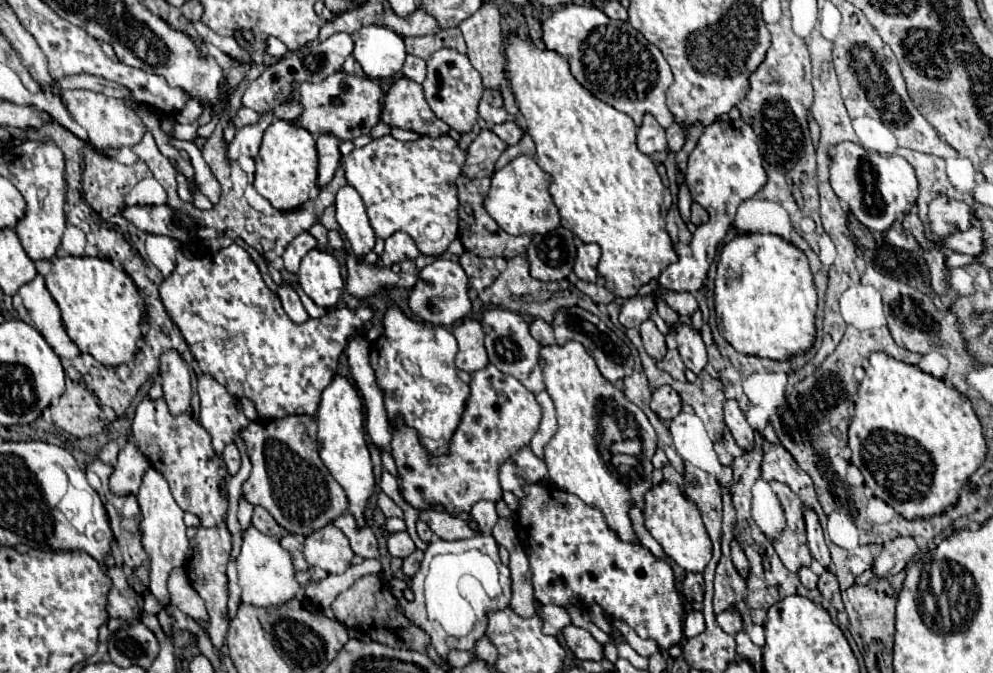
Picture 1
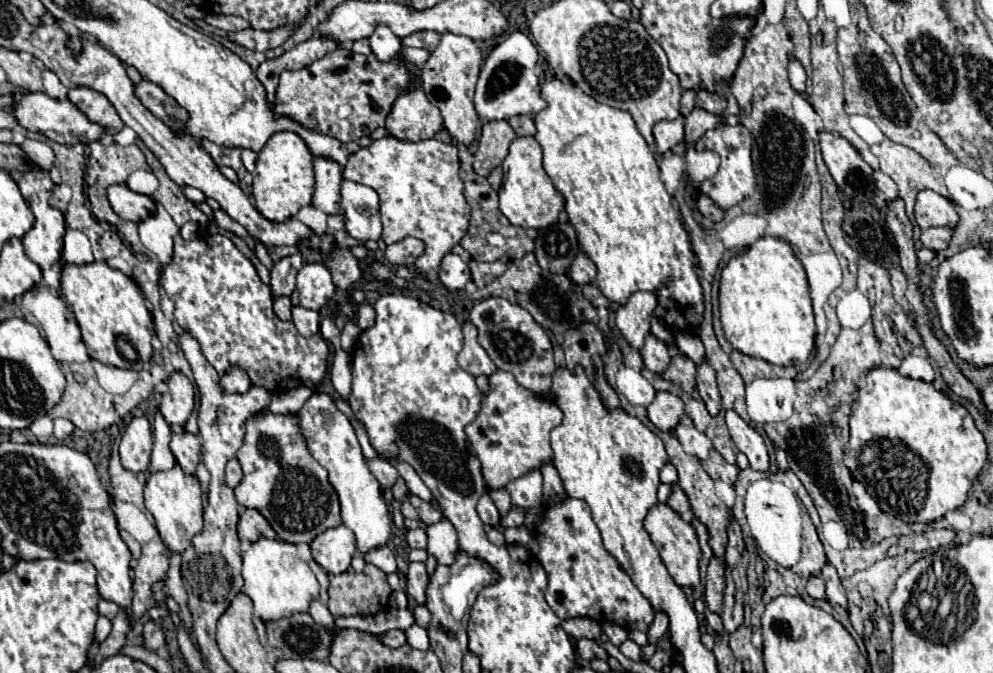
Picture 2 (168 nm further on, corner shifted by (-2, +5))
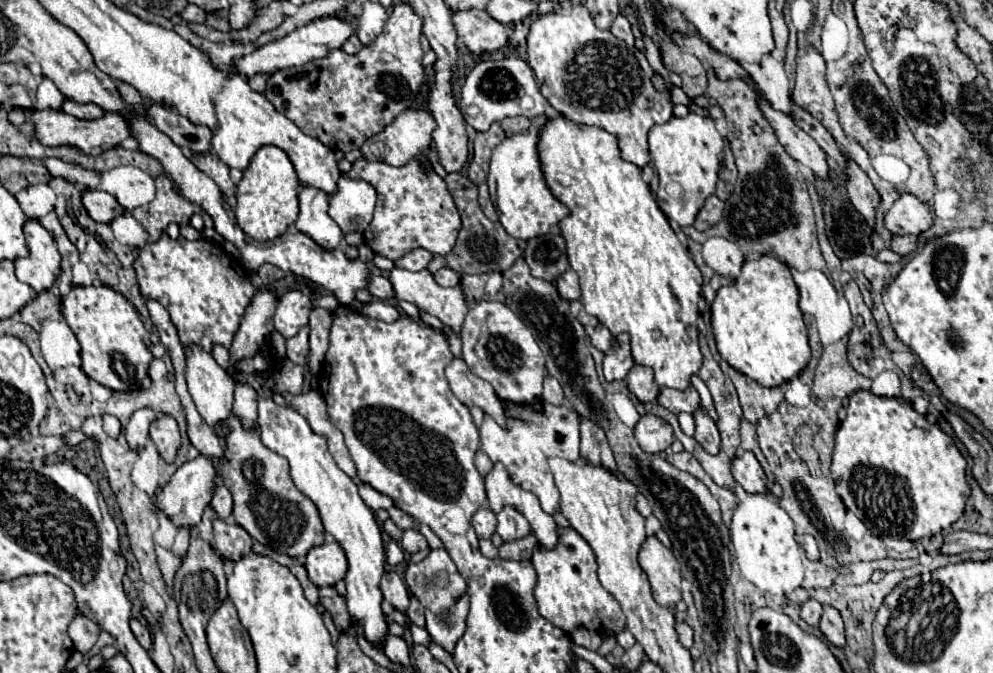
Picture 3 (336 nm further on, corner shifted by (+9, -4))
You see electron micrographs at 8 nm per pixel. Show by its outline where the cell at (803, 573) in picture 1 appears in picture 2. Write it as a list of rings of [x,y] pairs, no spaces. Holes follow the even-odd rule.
[[[811,576],[807,580],[807,594],[815,600],[823,600],[825,598],[825,582],[821,576]]]

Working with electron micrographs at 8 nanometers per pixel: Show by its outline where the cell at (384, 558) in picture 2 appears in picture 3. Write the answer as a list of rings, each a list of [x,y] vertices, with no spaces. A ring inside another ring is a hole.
[[[388,571],[382,575],[380,579],[380,591],[384,595],[386,601],[390,601],[396,609],[404,611],[406,613],[406,607],[408,607],[408,589],[404,585],[404,581],[398,577],[396,571]]]

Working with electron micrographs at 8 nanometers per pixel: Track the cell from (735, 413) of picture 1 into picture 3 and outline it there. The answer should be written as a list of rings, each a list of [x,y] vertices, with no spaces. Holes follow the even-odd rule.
[[[744,451],[742,455],[732,459],[732,475],[744,487],[746,493],[766,491],[766,475],[752,451]]]

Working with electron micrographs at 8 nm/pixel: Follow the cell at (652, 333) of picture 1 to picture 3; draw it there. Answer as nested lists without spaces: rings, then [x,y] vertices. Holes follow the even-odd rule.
[[[634,365],[626,377],[628,389],[642,401],[654,401],[660,393],[660,387],[654,383],[654,371],[648,365]]]

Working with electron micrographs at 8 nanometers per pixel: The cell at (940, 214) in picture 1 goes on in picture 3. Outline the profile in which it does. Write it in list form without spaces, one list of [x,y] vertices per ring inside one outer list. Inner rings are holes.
[[[904,193],[886,213],[884,221],[894,235],[920,235],[932,227],[932,213],[918,197]]]

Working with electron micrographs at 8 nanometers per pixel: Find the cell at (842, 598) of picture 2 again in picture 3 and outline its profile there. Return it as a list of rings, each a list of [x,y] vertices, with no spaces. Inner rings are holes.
[[[824,605],[822,617],[820,617],[820,631],[824,633],[824,637],[834,643],[834,645],[844,645],[844,623],[840,613],[832,607],[832,605]]]

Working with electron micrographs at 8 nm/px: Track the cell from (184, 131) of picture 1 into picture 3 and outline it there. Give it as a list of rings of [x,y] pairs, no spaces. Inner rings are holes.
[[[66,99],[62,105],[62,111],[68,115],[74,115],[78,119],[100,119],[104,115],[104,111],[96,105],[96,103],[76,103],[72,99]]]

